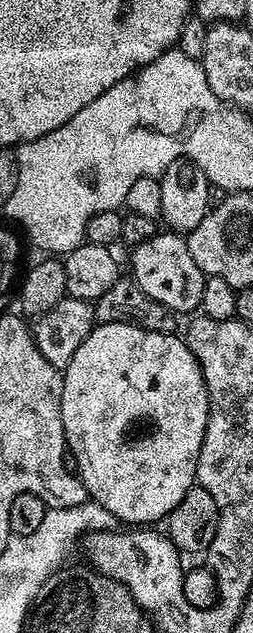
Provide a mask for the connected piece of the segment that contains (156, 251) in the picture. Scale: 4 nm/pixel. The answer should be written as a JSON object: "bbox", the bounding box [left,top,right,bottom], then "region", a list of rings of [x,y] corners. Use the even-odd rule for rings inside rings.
{"bbox":[129,232,205,315],"region":[[[156,232],[149,240],[134,246],[130,251],[129,274],[135,279],[137,288],[145,292],[145,296],[157,300],[157,304],[165,304],[165,308],[169,308],[176,315],[190,315],[198,311],[201,304],[201,288],[205,275],[197,260],[193,260],[193,252],[189,252],[186,237],[182,233],[164,233]]]}

